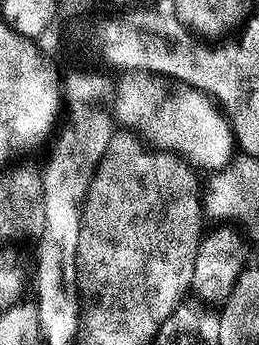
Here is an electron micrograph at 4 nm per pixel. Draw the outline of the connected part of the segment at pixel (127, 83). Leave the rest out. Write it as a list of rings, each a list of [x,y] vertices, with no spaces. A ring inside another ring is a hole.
[[[146,71],[123,73],[113,85],[113,117],[128,129],[128,134],[142,139],[148,146],[165,153],[174,153],[186,159],[192,166],[200,170],[218,171],[231,160],[233,156],[233,134],[225,124],[220,110],[206,96],[196,96],[194,92],[183,87],[167,89],[168,82]]]

